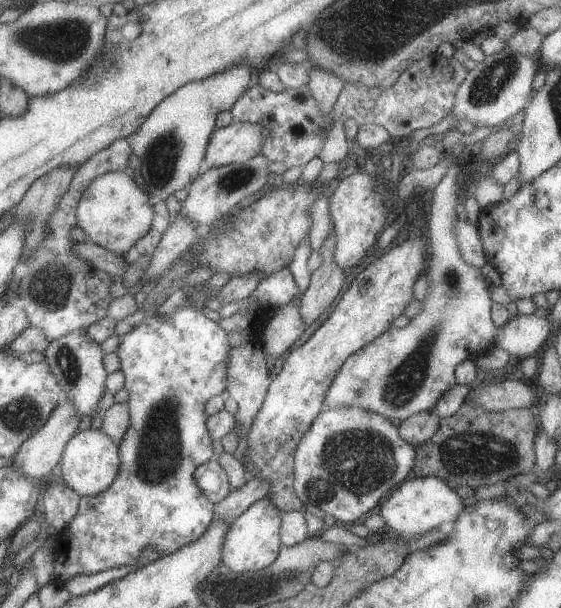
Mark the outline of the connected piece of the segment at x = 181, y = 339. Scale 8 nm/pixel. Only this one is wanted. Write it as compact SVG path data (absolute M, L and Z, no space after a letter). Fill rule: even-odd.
M203 285L195 286L190 289L185 289L185 296L187 304L183 306L183 308L179 308L175 312L159 312L160 315L149 316L146 320L143 320L142 324L139 324L134 330L131 330L131 333L121 335L119 338L120 344L116 354L120 358L122 364L121 371L126 375L125 388L127 388L130 393L130 402L128 404L132 419L130 430L127 432L125 439L119 444L121 460L120 474L117 476L116 482L108 490L105 490L105 493L99 494L94 498L83 497L80 503L79 513L75 516L75 519L63 533L58 534L55 539L57 545L54 546L56 549L53 560L54 570L52 579L49 581L53 584L64 587L65 583L69 582L70 579L80 575L98 574L99 572L118 567L137 565L140 561L141 554L144 553L144 549L149 546L154 547L163 555L174 554L182 550L185 546L200 540L203 534L210 530L214 522L216 506L197 485L195 474L199 466L202 466L208 461L217 460L216 451L214 450L215 441L208 430L209 416L207 415L206 407L215 396L220 395L221 392L227 391L228 369L230 364L230 339L228 332L218 324L218 321L205 316L205 308L207 308L209 298L212 298L212 296L215 297L215 292L213 292L213 290L209 291L209 288Z

